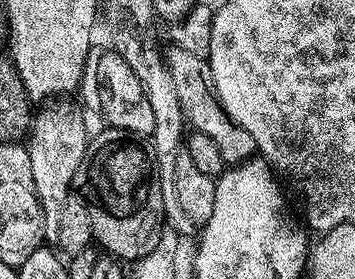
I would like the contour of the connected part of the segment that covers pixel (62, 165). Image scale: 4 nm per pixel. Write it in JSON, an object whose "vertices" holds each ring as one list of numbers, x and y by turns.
{"vertices":[[53,101,41,112,36,112,33,126,27,136,27,146,31,157,31,181,35,181,35,193,45,214,45,239,56,240,59,229,59,213,65,202,71,198,73,178,85,163,87,134,85,123,77,112,77,107,69,101]]}

